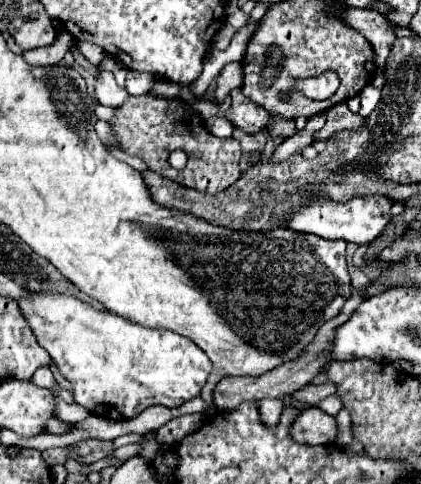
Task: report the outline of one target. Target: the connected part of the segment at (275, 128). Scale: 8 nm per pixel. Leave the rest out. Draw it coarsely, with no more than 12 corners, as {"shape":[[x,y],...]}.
{"shape":[[269,113],[267,131],[283,139],[297,131],[289,119]]}

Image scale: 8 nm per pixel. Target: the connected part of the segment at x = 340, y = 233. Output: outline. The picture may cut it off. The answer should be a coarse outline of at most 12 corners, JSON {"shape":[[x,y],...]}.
{"shape":[[361,195],[291,213],[295,231],[367,245],[389,225],[393,201]]}

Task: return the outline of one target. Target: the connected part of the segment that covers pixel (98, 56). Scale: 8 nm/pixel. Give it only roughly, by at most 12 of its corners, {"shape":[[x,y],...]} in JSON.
{"shape":[[81,41],[77,47],[89,63],[99,65],[107,57],[105,49]]}

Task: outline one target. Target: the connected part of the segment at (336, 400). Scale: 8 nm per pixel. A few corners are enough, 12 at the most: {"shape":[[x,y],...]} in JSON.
{"shape":[[337,394],[321,401],[317,407],[336,416],[342,408]]}

